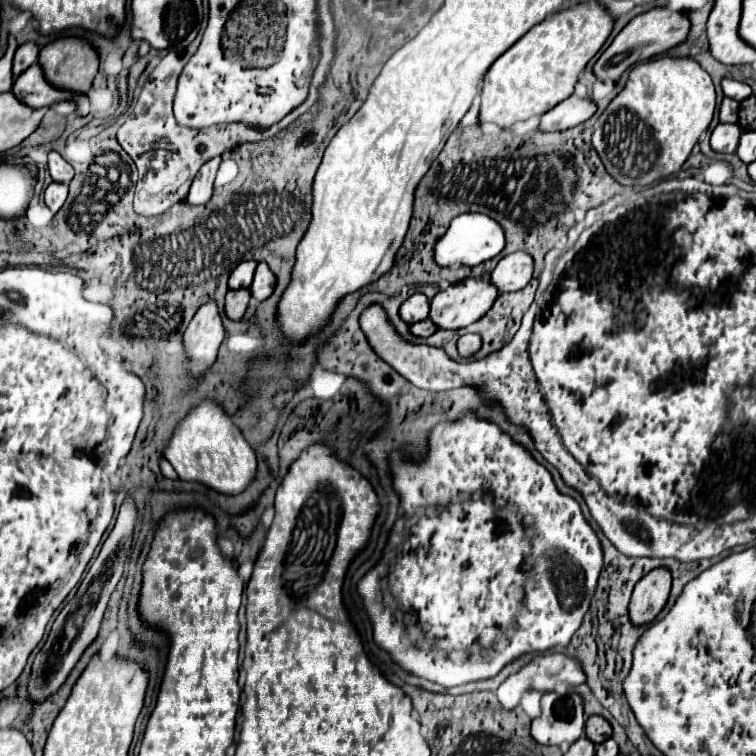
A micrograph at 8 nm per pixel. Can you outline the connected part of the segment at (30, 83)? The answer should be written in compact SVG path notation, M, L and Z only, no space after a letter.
M33 64L31 68L27 68L27 72L23 72L11 90L19 102L23 102L25 106L37 110L43 106L53 106L57 102L63 100L71 100L77 104L77 116L87 116L89 114L89 98L81 96L81 94L73 94L73 92L65 92L65 90L57 90L51 84L47 84L39 64Z

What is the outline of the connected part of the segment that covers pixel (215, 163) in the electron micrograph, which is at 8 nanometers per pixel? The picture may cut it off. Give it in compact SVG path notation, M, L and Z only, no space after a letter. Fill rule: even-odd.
M217 156L213 160L205 162L199 168L199 172L197 172L197 176L195 176L193 184L191 184L191 190L187 194L187 204L201 206L201 204L207 204L209 202L211 192L213 192L213 180L215 180L215 174L217 174L217 168L219 168L219 162L221 162L221 158Z

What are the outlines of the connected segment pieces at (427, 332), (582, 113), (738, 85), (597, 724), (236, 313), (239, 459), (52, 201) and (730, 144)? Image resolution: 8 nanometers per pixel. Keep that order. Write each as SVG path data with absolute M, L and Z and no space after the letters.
M423 320L423 322L417 322L417 324L411 324L411 326L409 326L409 332L411 332L413 336L431 336L435 330L437 330L437 328L433 328L431 320Z
M569 96L555 108L543 114L539 120L539 130L541 132L563 132L567 128L573 128L587 118L591 118L595 112L595 104L591 100L583 100L577 96Z
M725 78L723 82L721 82L721 86L723 86L723 92L725 92L725 96L729 96L729 98L733 98L733 100L745 100L745 98L749 98L751 96L751 88L749 88L749 84L745 84L745 82L737 82L737 80L729 80L729 78Z
M589 716L587 726L585 726L585 734L593 744L601 744L603 740L611 738L611 724L603 718L603 716Z
M229 290L225 296L225 314L229 320L241 320L247 304L249 304L249 290Z
M211 400L203 402L183 422L179 422L169 446L165 448L165 458L181 480L205 484L225 496L243 494L257 476L257 458L253 448L231 418Z
M49 184L47 190L45 190L45 204L51 208L53 214L57 214L61 210L61 206L65 204L67 200L67 186L65 184Z
M717 124L711 134L711 148L715 152L731 154L737 148L739 136L741 136L739 124Z

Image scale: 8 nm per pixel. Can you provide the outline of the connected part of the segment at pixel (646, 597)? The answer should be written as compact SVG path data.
M657 568L643 576L631 596L629 618L635 626L649 624L657 618L657 614L665 608L671 592L671 576L669 570Z

